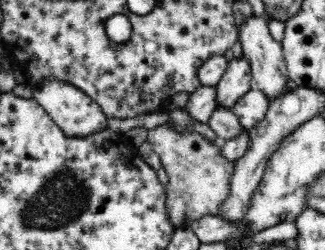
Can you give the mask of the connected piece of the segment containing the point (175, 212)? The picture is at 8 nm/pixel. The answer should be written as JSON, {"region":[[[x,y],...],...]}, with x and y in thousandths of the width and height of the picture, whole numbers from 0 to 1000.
{"region":[[[511,488],[455,516],[452,568],[495,632],[520,704],[520,732],[511,740],[514,840],[542,912],[569,916],[585,888],[600,888],[622,864],[668,860],[686,792],[705,784],[705,728],[720,664],[680,620],[680,584],[640,568],[606,524],[532,524]]]}

